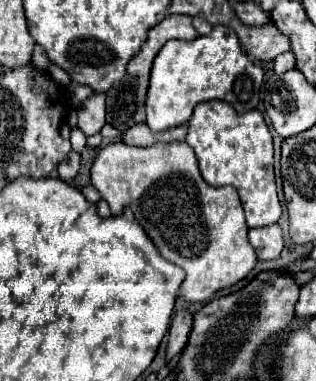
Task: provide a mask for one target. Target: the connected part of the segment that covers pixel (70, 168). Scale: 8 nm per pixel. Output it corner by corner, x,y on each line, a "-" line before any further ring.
70,152
68,160
58,164
58,176
64,182
72,182
72,178
78,174
78,170
80,170
80,154
76,154
76,152

